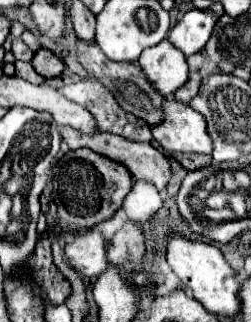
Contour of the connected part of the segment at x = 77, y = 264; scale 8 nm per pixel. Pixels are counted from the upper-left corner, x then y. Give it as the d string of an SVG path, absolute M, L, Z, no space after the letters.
M100 230L76 236L74 242L64 246L66 260L82 276L98 276L108 270L106 262L106 240Z

